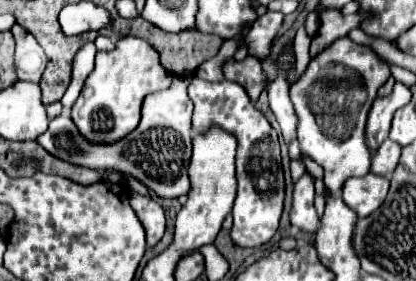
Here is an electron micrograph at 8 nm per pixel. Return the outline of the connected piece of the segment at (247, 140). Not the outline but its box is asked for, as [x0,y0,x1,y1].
[188,77,284,247]

